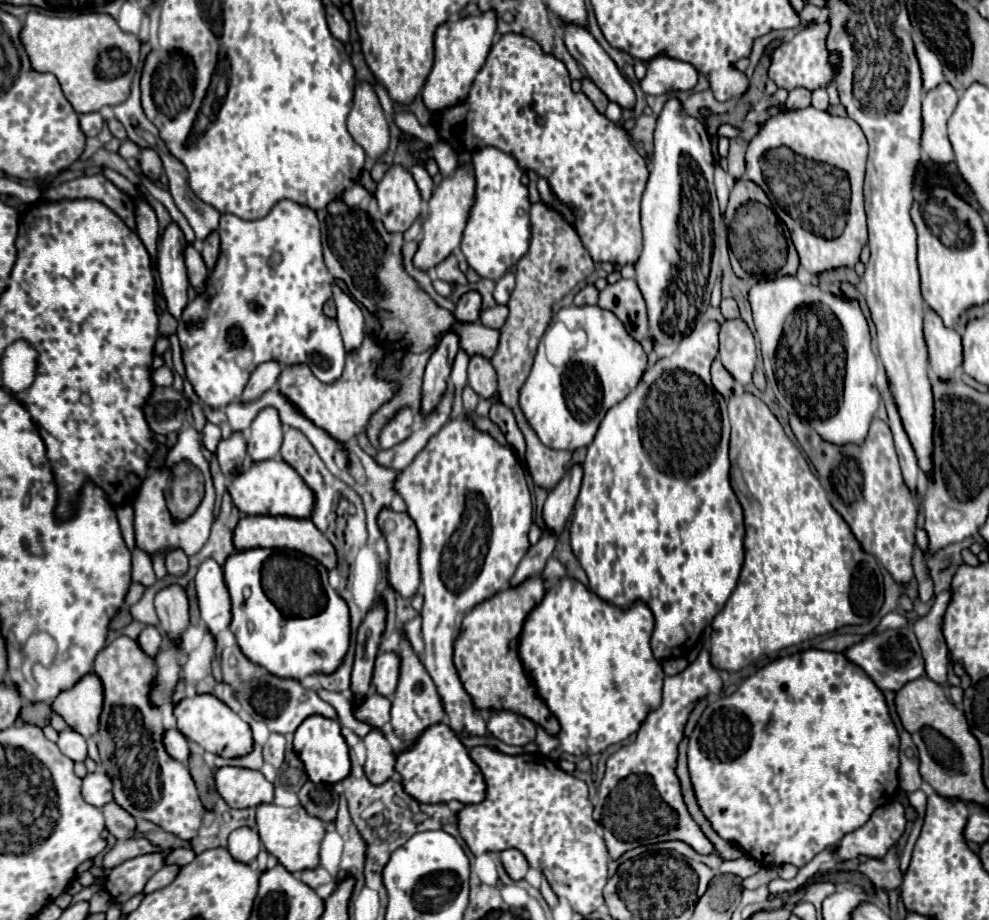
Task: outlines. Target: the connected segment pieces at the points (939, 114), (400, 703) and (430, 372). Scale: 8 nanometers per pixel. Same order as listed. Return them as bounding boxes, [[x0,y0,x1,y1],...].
[[922,82,958,164],[390,632,446,746],[422,332,460,414]]

